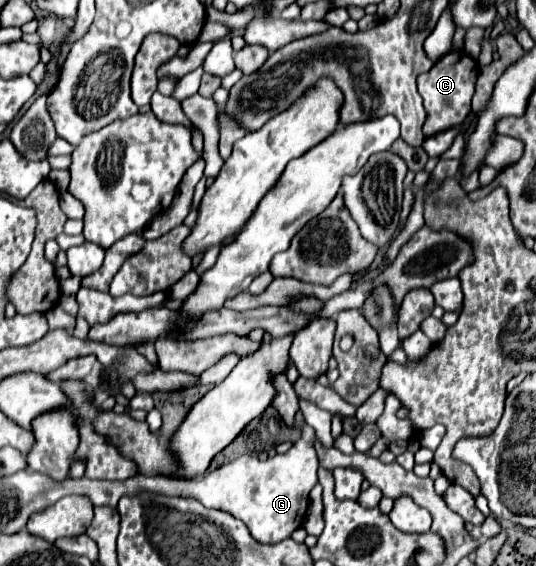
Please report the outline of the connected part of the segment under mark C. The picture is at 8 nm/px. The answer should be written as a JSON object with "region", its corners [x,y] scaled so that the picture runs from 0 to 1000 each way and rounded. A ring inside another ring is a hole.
{"region":[[[836,92],[799,127],[780,134],[780,163],[791,177],[791,194],[795,194],[795,216],[791,216],[795,244],[866,216],[869,201],[877,198],[877,177],[884,170],[888,134],[892,134],[892,113],[866,92]]]}

